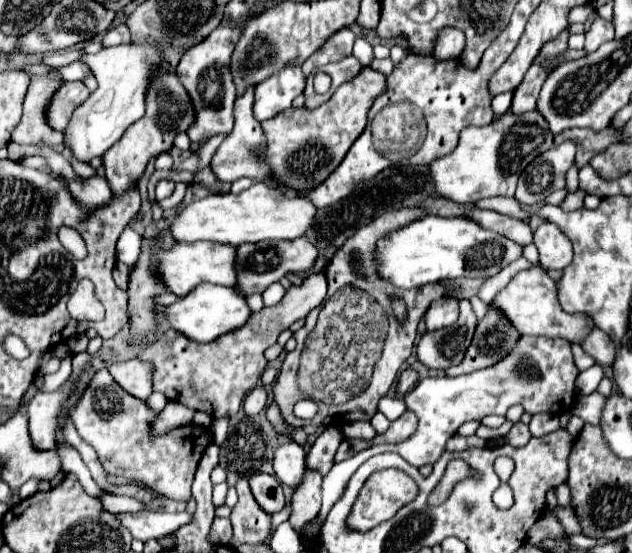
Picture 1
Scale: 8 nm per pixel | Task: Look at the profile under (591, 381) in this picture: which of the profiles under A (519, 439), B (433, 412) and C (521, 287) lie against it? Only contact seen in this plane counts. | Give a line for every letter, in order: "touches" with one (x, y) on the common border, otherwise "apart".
A: apart
B: touches (574, 384)
C: apart

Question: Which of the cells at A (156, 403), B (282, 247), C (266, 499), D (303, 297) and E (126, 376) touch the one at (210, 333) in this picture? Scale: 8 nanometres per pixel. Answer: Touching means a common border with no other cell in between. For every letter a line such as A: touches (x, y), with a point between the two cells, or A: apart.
A: apart
B: touches (237, 291)
C: apart
D: touches (213, 339)
E: apart

